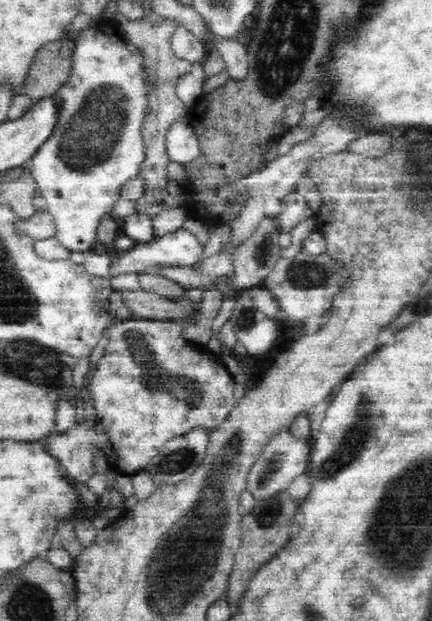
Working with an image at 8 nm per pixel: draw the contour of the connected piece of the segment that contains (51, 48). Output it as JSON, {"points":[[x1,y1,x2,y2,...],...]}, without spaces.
{"points":[[65,37,46,42,34,57,24,94,35,99,52,97,72,73,74,44]]}

